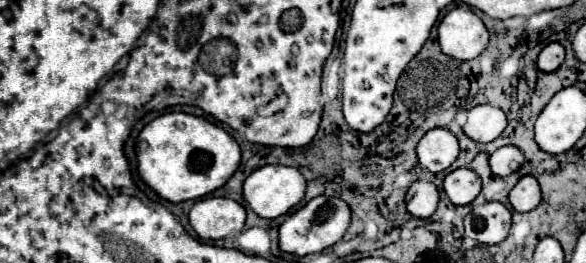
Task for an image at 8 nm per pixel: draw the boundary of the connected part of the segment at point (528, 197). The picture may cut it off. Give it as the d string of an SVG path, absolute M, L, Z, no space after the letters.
M525 175L525 177L521 177L519 183L511 189L509 201L511 201L511 205L513 205L515 211L527 213L527 211L533 211L533 209L539 205L537 195L539 195L539 201L541 201L541 189L537 187L537 179L531 177L531 175Z

